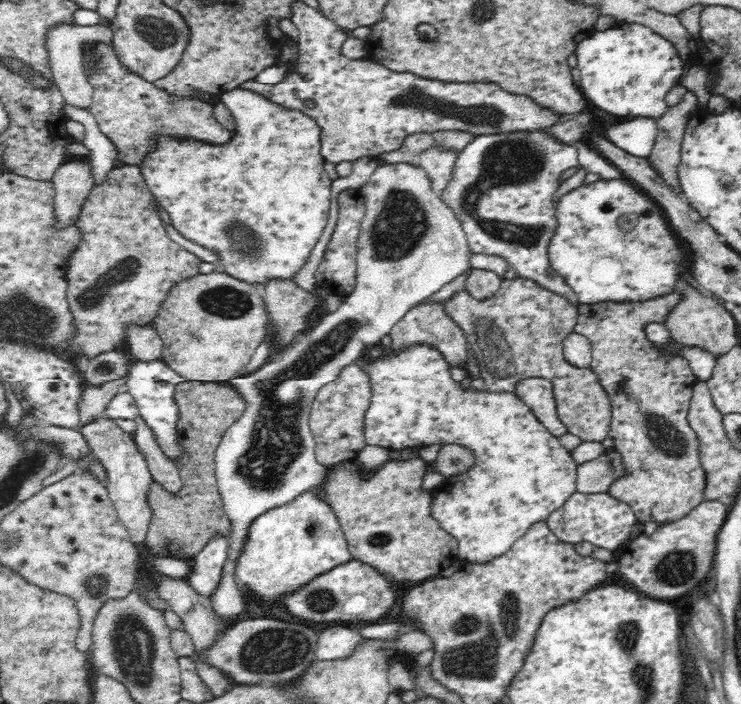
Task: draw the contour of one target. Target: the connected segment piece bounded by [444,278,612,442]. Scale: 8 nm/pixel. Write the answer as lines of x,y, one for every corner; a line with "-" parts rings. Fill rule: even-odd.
516,278
502,280
498,292
490,296
490,300
476,300
466,290
456,294
452,300
444,302
446,312
458,322
462,332
468,338
468,348
476,354
482,370
482,380
486,382
488,392
516,392
516,384
530,378
546,378
554,386
558,418
566,424
568,434
578,436
584,442
604,442
610,434
612,424
612,402
608,392
604,390
600,378
592,368
578,368
564,358
564,340
576,330
580,312
566,298
546,290
534,280

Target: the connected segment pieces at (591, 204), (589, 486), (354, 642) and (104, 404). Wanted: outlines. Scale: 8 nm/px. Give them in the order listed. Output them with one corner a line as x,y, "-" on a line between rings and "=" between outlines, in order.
628,178
598,180
570,190
556,202
554,218
556,228
546,248
548,262
584,306
598,302
646,302
672,294
680,280
690,280
690,250
674,232
662,206
650,194
640,192
=
614,448
606,450
600,458
578,466
576,490
580,496
606,496
608,486
622,474
624,466
620,454
=
330,626
330,628
326,628
318,634
320,634
320,638
318,638
318,646
316,646
316,660
344,660
344,658
350,658
352,652
356,652
358,646
362,646
366,640
370,640
370,638
362,636
362,626
=
126,380
104,384
100,388
86,388
76,404
76,408
78,408
78,426
76,428
80,430
82,426
104,418
110,400
120,392
126,392

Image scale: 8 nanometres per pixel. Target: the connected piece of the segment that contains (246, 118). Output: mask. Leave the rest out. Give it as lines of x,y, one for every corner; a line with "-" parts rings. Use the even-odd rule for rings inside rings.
234,88
222,94
222,102
230,108
236,130
230,142
210,144
192,138
174,138
156,134
152,148
144,154
138,168
152,192
154,200
168,212
174,228
190,242
216,254
220,272
264,288
272,280
290,280
296,284
296,274
308,268
310,254
330,218
332,182
324,172
322,128
310,114
296,108
284,108
266,96

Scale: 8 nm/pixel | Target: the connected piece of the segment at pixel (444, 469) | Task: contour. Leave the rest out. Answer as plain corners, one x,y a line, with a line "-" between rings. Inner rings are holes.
448,444
448,446
440,448
438,456
432,460
432,464
426,466
426,474
436,472
446,478
452,474
460,474
474,464
474,458
470,454
472,452
466,452
466,448
462,448
462,446

